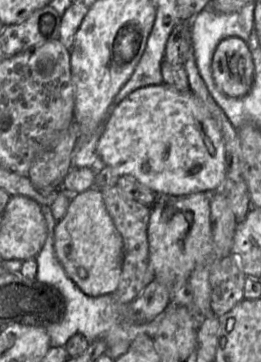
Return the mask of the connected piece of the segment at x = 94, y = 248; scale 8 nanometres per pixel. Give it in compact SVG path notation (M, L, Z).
M91 188L72 196L65 216L55 225L55 254L70 280L89 297L110 295L118 288L123 266L123 241L110 217L101 191Z

